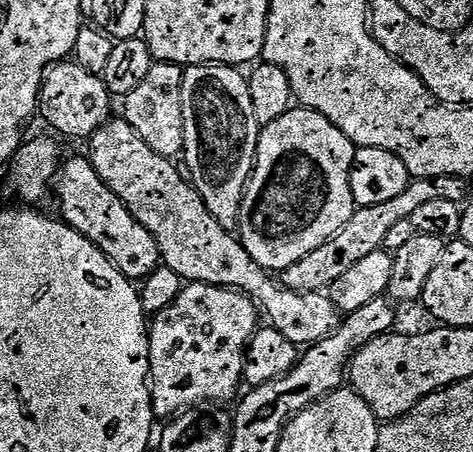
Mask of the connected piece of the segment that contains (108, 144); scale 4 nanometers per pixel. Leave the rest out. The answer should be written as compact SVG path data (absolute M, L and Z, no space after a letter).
M109 120L92 135L90 139L92 154L90 161L94 169L98 172L100 179L108 185L126 204L126 208L154 236L154 240L160 249L160 257L163 265L174 268L178 276L184 279L185 283L204 282L207 286L227 286L238 288L240 293L248 295L256 303L259 313L266 317L267 325L273 326L290 344L297 348L307 348L320 342L326 335L331 334L338 325L338 311L334 303L331 302L327 293L315 290L314 292L294 292L286 288L279 281L276 282L271 273L261 270L256 265L256 261L246 252L246 248L233 231L227 230L206 208L202 196L192 187L191 181L183 173L176 171L176 166L172 162L167 162L165 155L161 151L150 148L138 132L129 122L123 120Z

